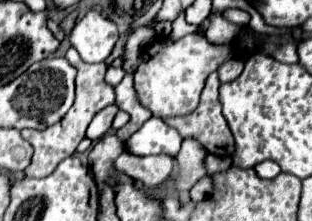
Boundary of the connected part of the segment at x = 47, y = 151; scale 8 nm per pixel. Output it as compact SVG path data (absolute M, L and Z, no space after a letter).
M74 47L68 49L66 59L68 59L74 67L78 67L78 77L76 77L76 101L74 101L72 109L68 111L68 115L66 115L60 123L48 127L48 129L42 129L42 131L38 131L38 129L24 129L24 131L22 131L22 137L24 137L26 141L30 141L30 145L34 147L32 163L24 169L24 175L26 175L26 177L46 177L46 175L50 175L50 173L58 167L60 161L64 161L66 157L70 157L70 155L76 151L78 143L80 143L80 141L84 139L84 135L86 135L86 129L88 129L92 117L94 117L100 109L104 109L106 105L114 103L114 87L110 87L110 85L104 83L106 63L84 63L84 61L80 59L80 55L74 51Z

